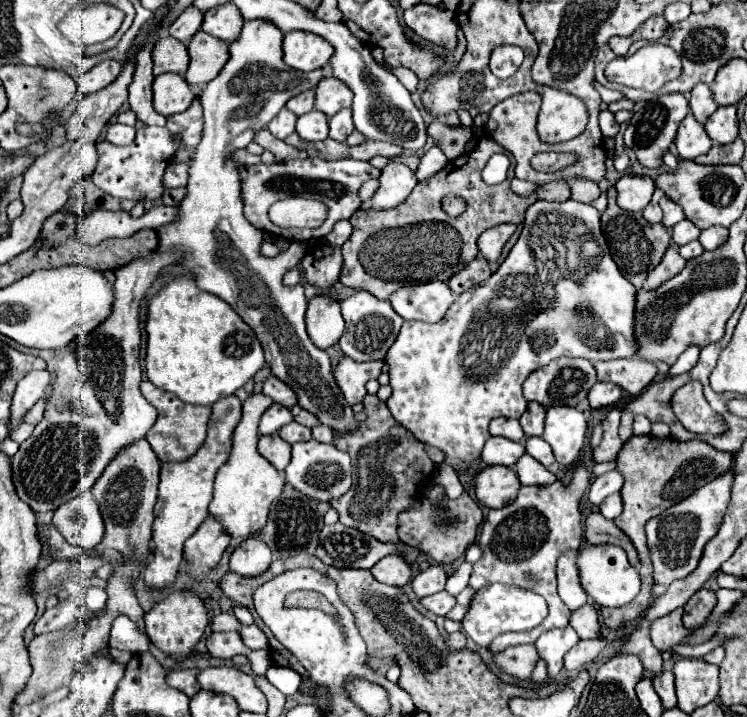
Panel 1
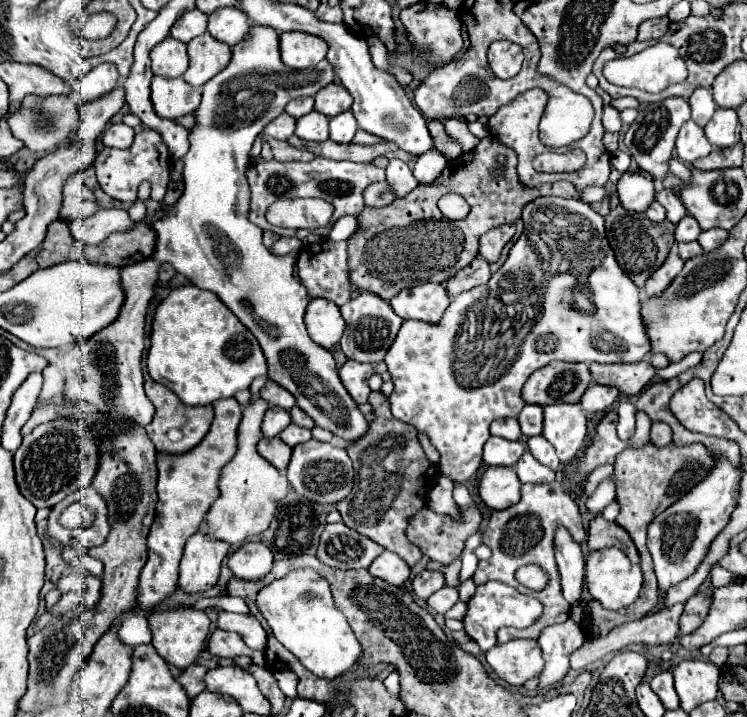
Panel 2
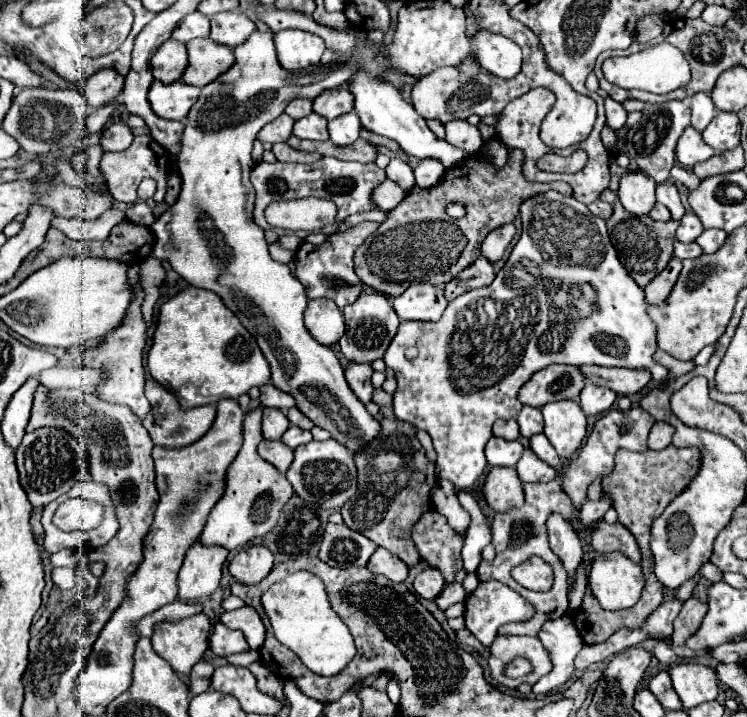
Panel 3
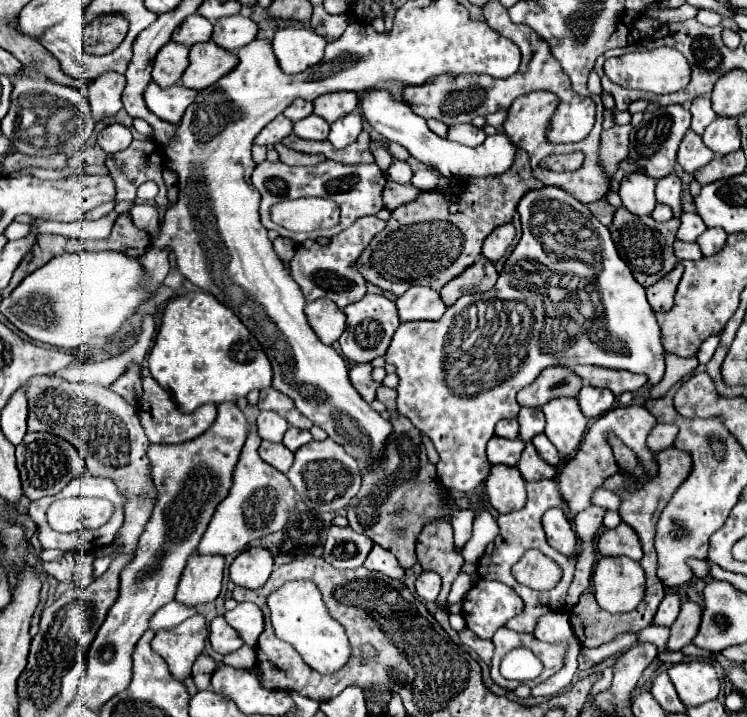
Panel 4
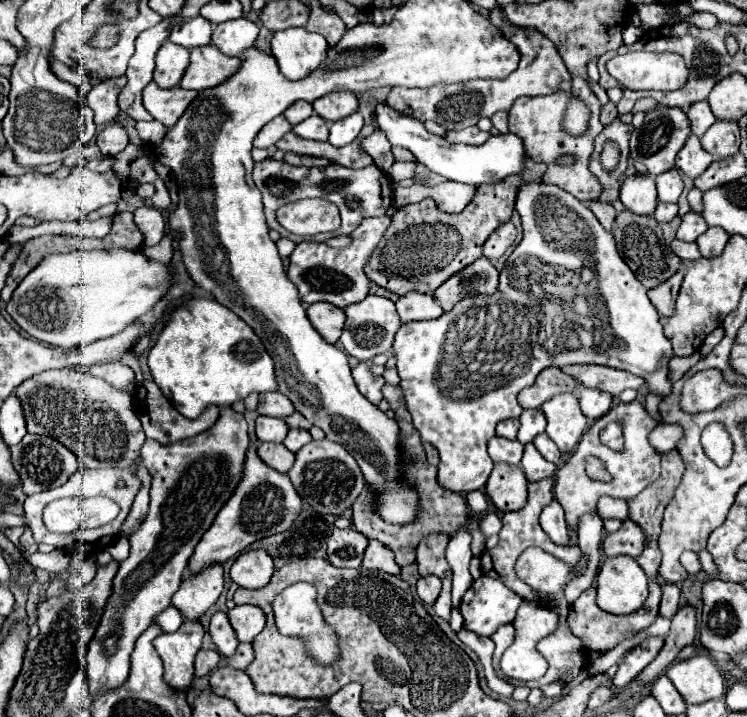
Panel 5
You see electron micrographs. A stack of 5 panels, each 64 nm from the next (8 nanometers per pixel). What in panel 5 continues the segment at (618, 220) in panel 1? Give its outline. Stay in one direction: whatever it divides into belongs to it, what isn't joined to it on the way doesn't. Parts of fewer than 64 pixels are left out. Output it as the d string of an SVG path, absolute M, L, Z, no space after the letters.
M624 210L616 216L616 228L612 230L612 236L618 244L618 252L620 252L622 260L634 272L636 280L640 284L644 284L644 288L654 288L654 286L662 284L678 270L680 258L672 256L672 250L670 250L670 244L674 240L678 226L680 226L680 216L676 216L668 224L656 222L654 216L638 216L630 210Z

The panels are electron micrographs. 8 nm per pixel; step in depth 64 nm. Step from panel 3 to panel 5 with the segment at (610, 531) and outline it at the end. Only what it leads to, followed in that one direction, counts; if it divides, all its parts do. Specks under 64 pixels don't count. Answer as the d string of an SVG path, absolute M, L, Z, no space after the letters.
M624 520L618 532L606 534L602 540L602 552L606 556L628 554L632 558L638 558L642 554L642 548L644 548L644 534L636 524L632 524L632 520Z

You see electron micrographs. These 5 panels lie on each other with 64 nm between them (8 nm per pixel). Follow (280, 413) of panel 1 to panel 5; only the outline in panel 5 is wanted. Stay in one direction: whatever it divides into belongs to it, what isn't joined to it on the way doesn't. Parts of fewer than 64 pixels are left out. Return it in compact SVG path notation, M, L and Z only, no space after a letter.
M258 416L256 420L256 436L260 442L282 442L286 438L288 426L282 418Z

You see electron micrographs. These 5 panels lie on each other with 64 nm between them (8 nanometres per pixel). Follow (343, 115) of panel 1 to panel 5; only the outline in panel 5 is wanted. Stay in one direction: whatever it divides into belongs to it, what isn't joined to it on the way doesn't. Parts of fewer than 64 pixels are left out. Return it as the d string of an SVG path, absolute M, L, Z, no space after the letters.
M354 112L354 114L350 114L350 116L338 120L338 122L334 122L330 126L330 138L328 138L328 142L332 146L338 146L338 148L346 146L346 144L350 144L350 142L356 140L356 136L360 134L362 126L364 126L362 116L358 112Z

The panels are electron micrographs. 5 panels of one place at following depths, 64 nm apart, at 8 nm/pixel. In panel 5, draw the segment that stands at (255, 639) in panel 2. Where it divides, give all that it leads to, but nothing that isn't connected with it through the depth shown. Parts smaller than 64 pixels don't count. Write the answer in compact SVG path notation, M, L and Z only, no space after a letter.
M244 604L228 610L228 620L240 642L252 642L266 624L264 612L252 604Z

